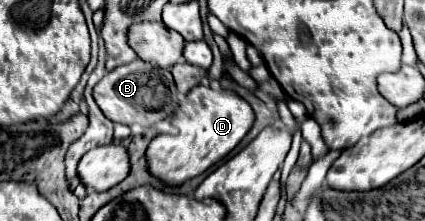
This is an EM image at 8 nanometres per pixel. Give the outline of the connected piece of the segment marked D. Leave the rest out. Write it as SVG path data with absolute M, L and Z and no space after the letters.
M198 84L188 94L178 92L177 99L179 108L174 128L170 130L170 134L158 134L150 142L146 152L150 172L168 184L182 184L184 180L202 174L204 170L226 158L248 134L256 118L252 106L244 98L224 88L212 90Z

